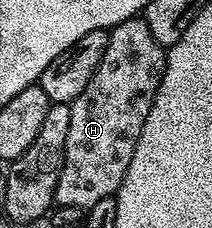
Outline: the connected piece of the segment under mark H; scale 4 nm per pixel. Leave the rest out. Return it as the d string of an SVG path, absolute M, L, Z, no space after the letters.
M142 16L111 27L97 72L70 103L69 136L65 139L63 167L55 189L58 205L86 208L118 191L129 160L133 160L141 128L145 128L149 108L153 108L166 63L167 50L153 40L153 32L149 32L149 24Z

